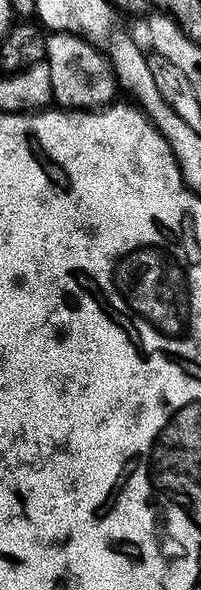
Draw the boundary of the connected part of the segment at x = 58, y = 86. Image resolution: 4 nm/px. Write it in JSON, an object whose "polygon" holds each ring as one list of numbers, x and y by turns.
{"polygon":[[67,32,49,33,47,39,44,61,50,68,55,105,65,110,98,110,112,105,118,94,118,83,103,49,78,34]]}

